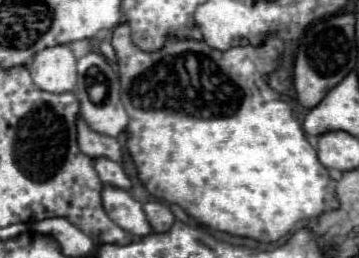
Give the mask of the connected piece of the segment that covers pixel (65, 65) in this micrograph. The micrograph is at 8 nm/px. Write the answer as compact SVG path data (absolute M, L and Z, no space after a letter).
M56 45L40 51L30 67L36 87L50 93L66 93L76 85L76 57L68 45Z

